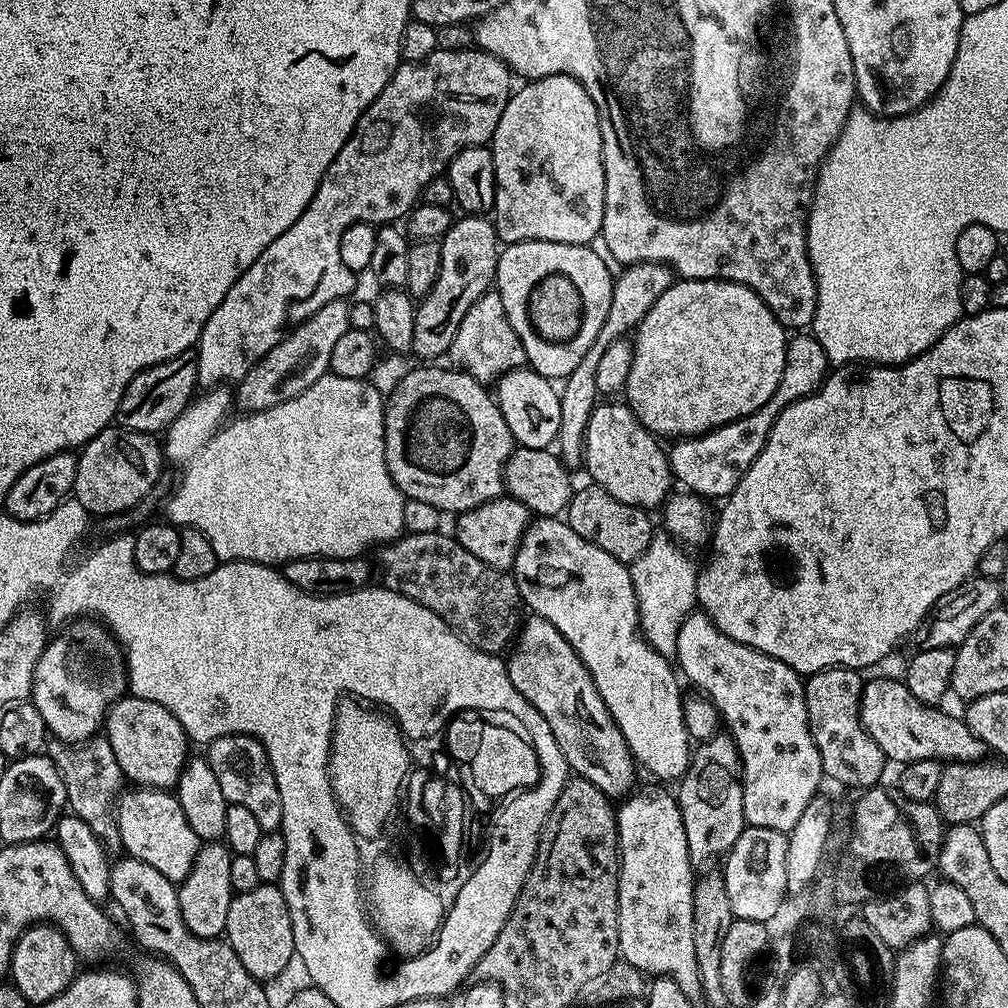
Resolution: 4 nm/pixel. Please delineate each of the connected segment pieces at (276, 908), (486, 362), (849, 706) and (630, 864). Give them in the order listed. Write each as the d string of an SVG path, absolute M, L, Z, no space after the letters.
M261 882L254 890L237 892L232 897L226 915L223 935L228 944L238 954L238 962L256 980L269 982L280 976L288 968L288 963L296 956L294 946L294 926L290 922L290 907L282 894L279 883Z
M485 292L478 298L478 302L474 302L474 306L470 306L470 310L466 310L466 318L462 318L458 334L454 334L448 356L457 369L469 372L479 384L485 386L499 380L512 368L523 368L528 364L526 350L518 334L514 334L510 318L506 318L506 306L502 306L499 292Z
M823 668L820 672L811 673L804 680L804 697L806 698L806 718L810 726L810 734L814 738L814 746L818 746L820 761L827 779L837 780L848 788L867 790L877 787L884 776L886 758L874 738L862 726L860 721L860 695L865 681L860 680L861 673L854 668Z
M637 787L616 808L620 843L620 954L624 962L643 974L671 976L696 1002L702 993L694 955L694 869L688 857L679 799L664 789L667 787L656 787L660 788Z

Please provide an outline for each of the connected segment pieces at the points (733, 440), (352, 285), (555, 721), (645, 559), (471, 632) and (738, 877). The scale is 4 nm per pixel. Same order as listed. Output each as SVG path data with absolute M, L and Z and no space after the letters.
M796 334L788 341L786 350L786 366L782 370L782 382L778 382L778 390L754 414L741 420L724 424L714 428L703 436L689 436L675 441L673 448L667 449L668 465L672 468L672 475L677 485L697 496L713 498L727 498L742 482L746 470L762 454L766 446L766 438L782 410L796 400L806 398L811 392L817 392L830 372L830 361L826 350L811 334Z
M440 46L424 60L401 63L390 78L390 82L386 82L382 94L378 94L378 98L374 98L374 102L365 110L362 118L358 118L350 138L344 143L342 150L338 150L338 158L334 158L334 162L330 162L318 190L314 190L314 198L310 198L310 206L306 206L306 210L302 210L302 218L298 218L298 222L294 222L294 226L290 226L290 230L286 230L286 234L278 234L278 238L274 238L274 242L270 242L270 246L266 246L266 250L262 250L262 254L258 254L258 258L250 266L250 270L246 270L246 274L242 274L242 278L238 278L238 282L234 282L234 286L230 286L230 290L218 306L218 310L214 310L214 314L210 314L210 318L200 335L198 347L195 349L197 381L204 386L239 382L267 352L274 350L274 346L278 346L278 342L283 340L286 335L285 329L310 318L315 312L322 310L322 306L326 306L326 302L351 297L350 294L356 288L358 276L346 266L342 266L342 254L338 254L338 242L342 242L342 234L347 228L355 224L383 226L399 222L400 219L403 221L421 199L426 182L441 175L447 169L448 163L463 148L469 148L475 144L487 145L498 126L498 118L502 118L502 110L506 110L506 102L514 91L512 80L514 81L514 76L508 65L502 63L494 54L479 51L472 46L469 48L444 48L444 46Z
M531 615L523 623L513 650L506 660L510 680L514 688L546 718L569 769L579 779L602 790L609 799L618 800L629 795L638 773L632 752L598 694L591 674L566 638L546 619Z
M667 534L653 535L650 546L632 561L630 571L640 611L640 631L653 648L669 658L676 655L680 624L697 607L696 578L698 564Z
M412 532L400 537L399 540L394 540L390 544L385 544L379 549L380 552L380 568L378 564L378 576L384 579L383 587L388 590L395 590L402 593L406 598L410 598L414 602L418 602L422 606L426 606L430 610L434 610L434 614L438 614L451 626L452 631L457 632L467 644L472 647L482 650L483 652L491 652L493 654L503 653L503 648L513 643L514 637L517 635L518 629L522 624L522 601L520 599L520 591L516 585L515 575L509 574L507 571L499 568L491 568L486 562L482 562L482 558L474 558L474 554L470 554L470 550L466 550L460 543L456 541L455 535L448 534L443 536L440 532Z
M747 825L738 841L725 857L724 866L728 873L731 910L733 917L740 920L762 921L771 918L787 897L785 833L769 827Z

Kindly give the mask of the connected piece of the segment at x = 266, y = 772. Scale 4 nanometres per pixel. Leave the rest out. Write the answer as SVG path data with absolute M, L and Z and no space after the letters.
M220 736L207 745L206 758L217 775L228 804L240 805L251 811L265 832L279 831L282 800L263 746L253 736Z

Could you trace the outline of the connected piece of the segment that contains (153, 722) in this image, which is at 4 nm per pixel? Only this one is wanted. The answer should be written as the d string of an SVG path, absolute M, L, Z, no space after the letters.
M125 694L112 703L104 718L102 732L110 742L110 750L114 750L114 758L118 758L125 781L133 780L133 785L146 788L175 789L184 762L190 756L190 741L178 718L174 718L166 706Z

